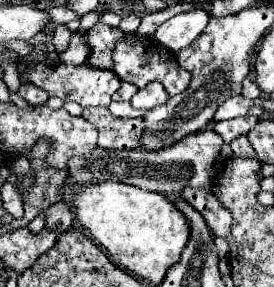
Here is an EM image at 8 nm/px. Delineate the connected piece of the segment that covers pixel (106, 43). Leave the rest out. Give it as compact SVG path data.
M95 24L87 34L87 44L89 44L89 60L87 64L89 66L95 66L95 68L101 68L101 70L111 70L113 68L113 50L115 50L115 44L117 40L121 40L125 36L123 30L119 28L111 28L111 26L105 26L105 24Z

